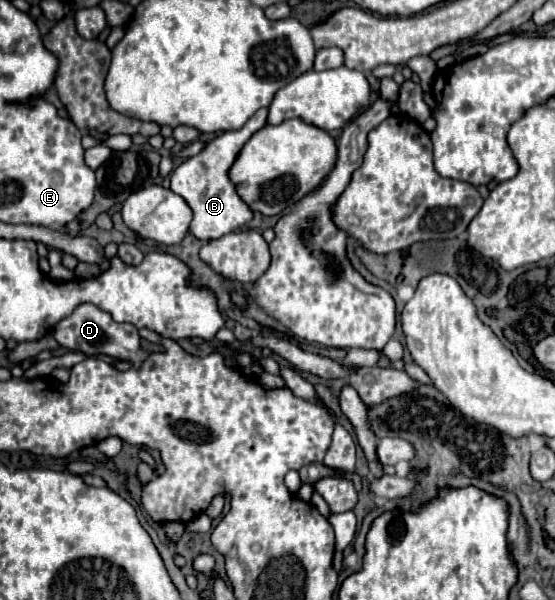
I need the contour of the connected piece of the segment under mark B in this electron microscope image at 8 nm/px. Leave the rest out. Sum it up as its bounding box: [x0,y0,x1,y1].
[171,108,267,242]

